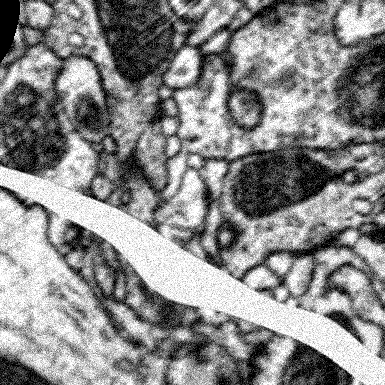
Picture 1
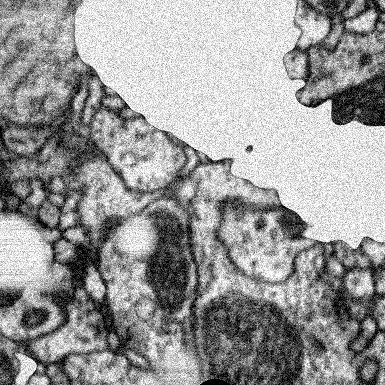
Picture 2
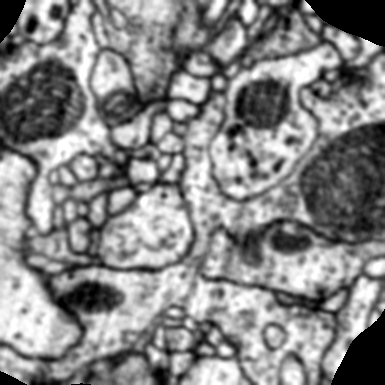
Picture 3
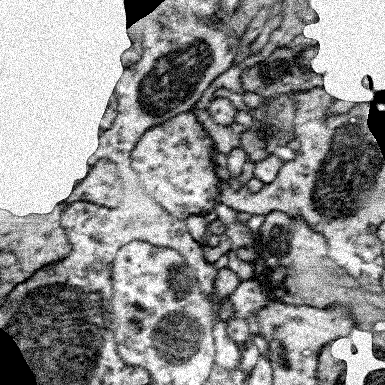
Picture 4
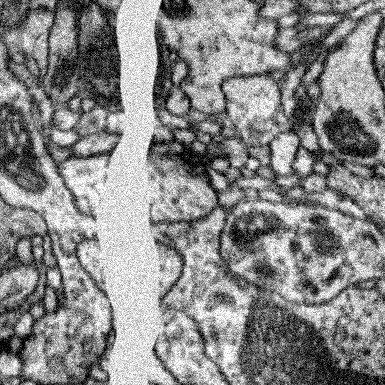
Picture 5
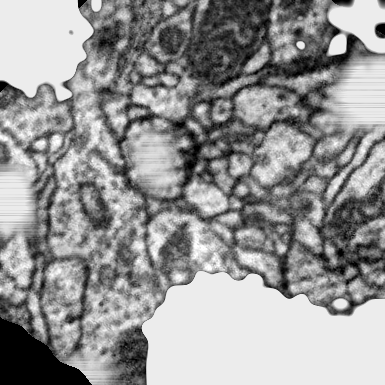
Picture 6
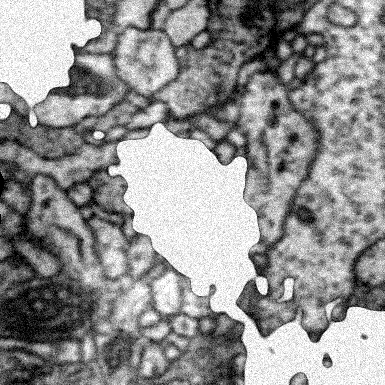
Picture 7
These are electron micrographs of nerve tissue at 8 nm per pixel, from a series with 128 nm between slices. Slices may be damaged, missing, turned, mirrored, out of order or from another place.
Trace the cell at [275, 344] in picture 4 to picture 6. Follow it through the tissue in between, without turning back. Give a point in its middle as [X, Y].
[365, 215]

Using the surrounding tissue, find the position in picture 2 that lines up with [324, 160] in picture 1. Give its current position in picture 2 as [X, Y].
[185, 292]

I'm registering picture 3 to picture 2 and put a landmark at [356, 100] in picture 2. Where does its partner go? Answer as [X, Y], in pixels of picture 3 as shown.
[160, 8]

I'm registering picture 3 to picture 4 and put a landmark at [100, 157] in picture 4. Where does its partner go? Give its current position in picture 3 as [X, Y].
[203, 288]

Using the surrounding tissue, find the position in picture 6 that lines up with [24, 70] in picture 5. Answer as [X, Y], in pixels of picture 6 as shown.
[150, 1]

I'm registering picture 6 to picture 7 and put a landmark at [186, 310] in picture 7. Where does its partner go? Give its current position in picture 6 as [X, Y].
[149, 119]

